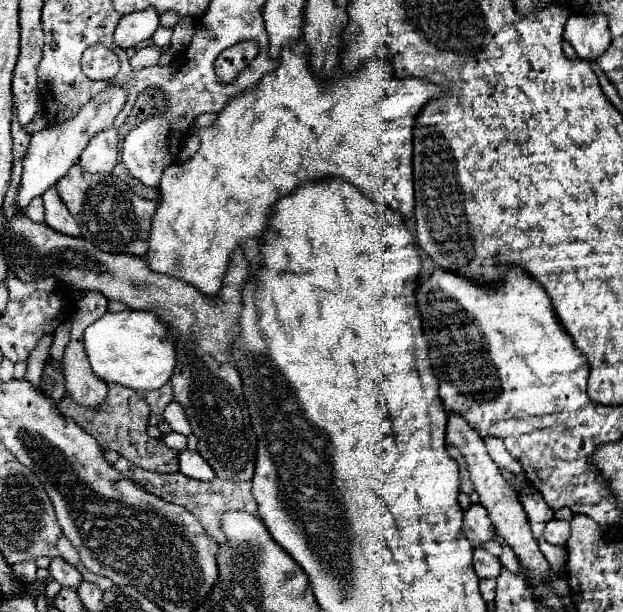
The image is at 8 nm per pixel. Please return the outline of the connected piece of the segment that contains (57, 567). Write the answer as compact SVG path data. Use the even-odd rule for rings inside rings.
M55 557L55 559L51 561L49 573L51 573L51 577L53 577L61 587L73 587L73 589L77 589L77 587L81 585L81 581L83 581L81 573L79 573L71 563L67 563L63 557Z

